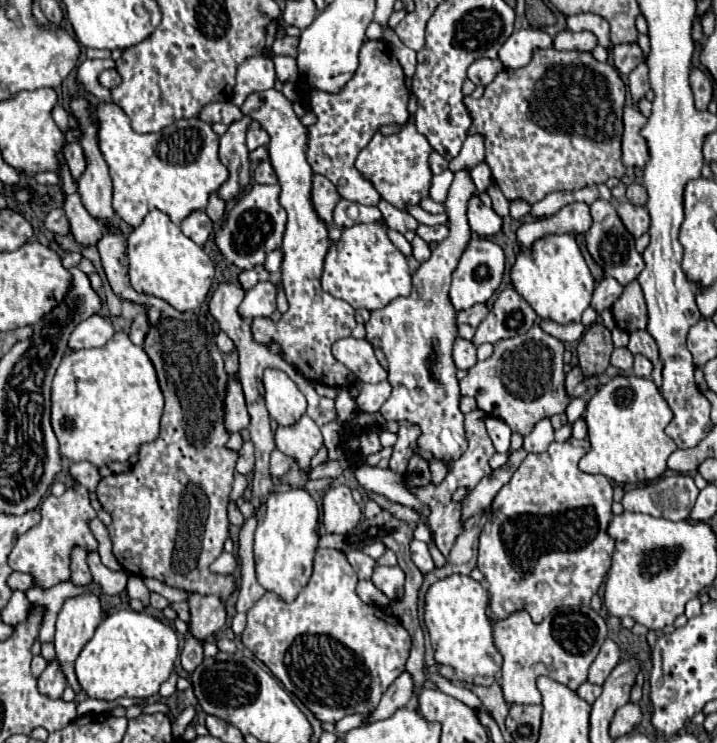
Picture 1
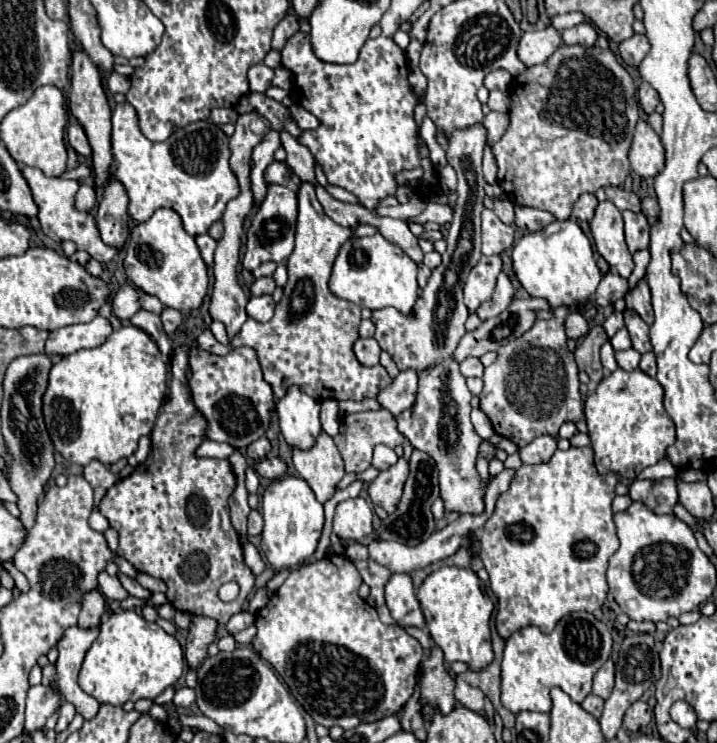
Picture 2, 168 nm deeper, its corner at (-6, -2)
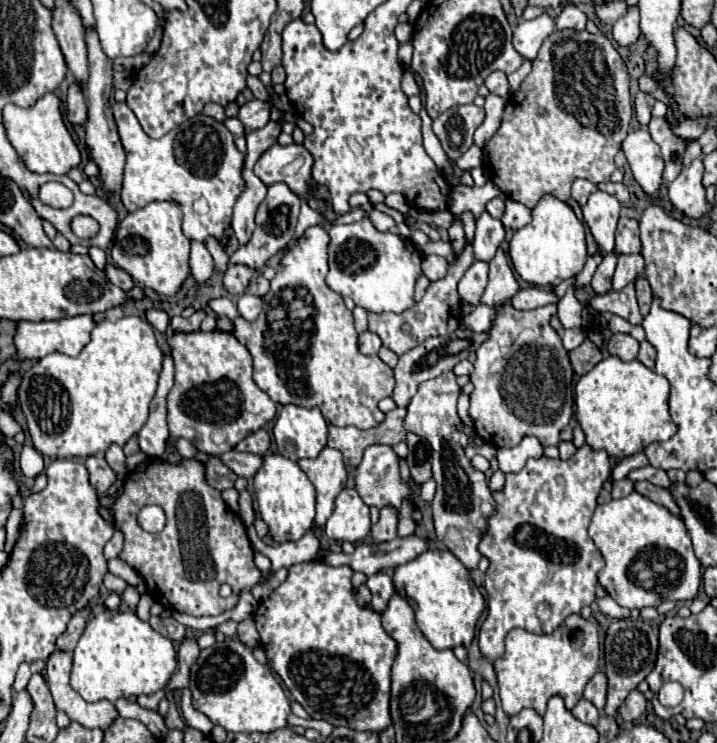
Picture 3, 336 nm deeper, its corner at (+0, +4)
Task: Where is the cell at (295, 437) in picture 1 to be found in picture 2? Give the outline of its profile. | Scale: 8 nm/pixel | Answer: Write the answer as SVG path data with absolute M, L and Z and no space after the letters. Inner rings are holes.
M325 431L319 433L319 437L315 439L315 445L311 449L293 449L293 465L295 465L297 473L309 483L309 487L313 489L319 503L325 503L335 493L335 485L345 475L343 459L341 459L333 439Z

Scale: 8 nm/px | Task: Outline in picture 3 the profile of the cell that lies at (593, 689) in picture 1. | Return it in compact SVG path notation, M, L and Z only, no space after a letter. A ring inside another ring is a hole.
M581 699L575 707L573 707L573 711L571 711L579 721L583 721L583 723L587 723L587 725L597 725L597 719L599 719L599 711L593 707L593 703L589 703L589 701L585 701L585 699Z

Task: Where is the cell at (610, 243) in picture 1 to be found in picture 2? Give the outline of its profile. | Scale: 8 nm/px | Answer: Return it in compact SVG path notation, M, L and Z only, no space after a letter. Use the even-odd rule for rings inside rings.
M611 201L597 205L595 217L591 219L591 233L597 253L609 263L611 271L619 273L623 279L629 279L635 263L625 243L621 211Z

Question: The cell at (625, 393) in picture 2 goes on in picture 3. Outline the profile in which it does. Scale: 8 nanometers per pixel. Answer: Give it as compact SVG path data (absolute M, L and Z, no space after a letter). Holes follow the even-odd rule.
M615 355L599 361L575 385L575 417L585 433L587 445L605 449L611 457L623 459L641 453L653 441L667 441L677 425L669 415L669 381L647 369L641 361L621 361Z

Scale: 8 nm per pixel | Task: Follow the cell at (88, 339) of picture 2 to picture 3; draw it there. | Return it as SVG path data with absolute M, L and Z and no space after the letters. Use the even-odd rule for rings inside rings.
M79 315L79 317L67 317L59 321L15 321L15 335L13 335L13 345L15 345L15 359L17 361L29 361L29 359L41 359L49 353L65 353L75 357L85 343L89 343L91 329L95 327L95 321L91 315Z

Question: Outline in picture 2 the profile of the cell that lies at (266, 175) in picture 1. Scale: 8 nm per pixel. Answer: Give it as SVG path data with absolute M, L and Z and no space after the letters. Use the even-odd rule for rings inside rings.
M273 161L267 169L265 169L265 181L267 183L277 183L277 185L287 185L289 183L289 169L285 163Z

